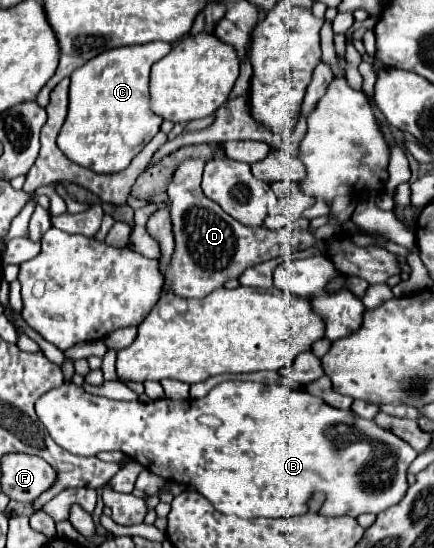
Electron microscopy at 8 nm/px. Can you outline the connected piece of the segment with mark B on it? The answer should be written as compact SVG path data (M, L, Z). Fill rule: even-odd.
M223 381L221 385L213 387L209 391L209 395L205 395L203 399L183 399L183 401L157 399L157 401L149 401L149 403L113 401L113 399L107 399L107 397L91 395L91 393L83 391L81 387L77 387L75 383L63 383L61 387L51 389L49 393L45 393L37 399L35 413L37 413L39 421L45 425L45 429L49 431L51 439L57 445L61 445L63 449L67 449L69 453L89 457L89 455L97 455L99 451L115 451L117 449L117 451L125 453L127 457L131 457L133 461L141 463L151 473L155 473L155 475L165 473L165 475L159 475L159 477L163 477L167 481L173 481L173 483L193 487L197 493L207 497L217 511L221 511L225 515L233 513L233 515L243 517L243 519L251 519L251 517L277 519L277 517L295 517L295 515L307 513L307 501L309 501L313 491L323 491L327 495L323 507L321 507L321 515L327 515L327 517L339 517L339 515L357 517L361 513L381 513L381 511L389 509L391 505L395 505L403 499L403 495L409 487L407 485L407 467L417 457L417 451L409 443L401 441L397 435L389 433L387 429L381 429L375 421L357 417L353 411L335 409L335 407L327 405L325 401L321 401L319 397L309 395L303 389L287 389L283 385L263 385L263 383L251 383L251 381Z

